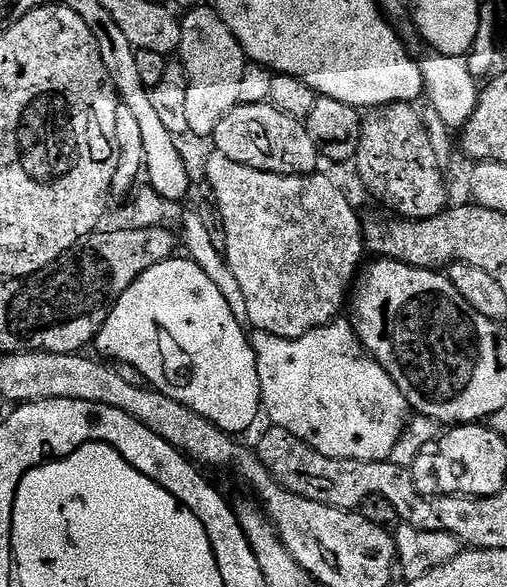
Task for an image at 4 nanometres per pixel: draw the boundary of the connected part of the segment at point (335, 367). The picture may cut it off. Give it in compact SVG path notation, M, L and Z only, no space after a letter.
M332 322L322 328L314 328L296 340L282 340L268 332L250 333L251 346L255 350L255 365L259 371L259 385L263 391L262 407L265 416L276 428L292 432L310 448L316 448L329 458L377 462L391 460L399 435L407 424L409 409L407 400L397 390L397 382L379 365L364 348L350 323Z

